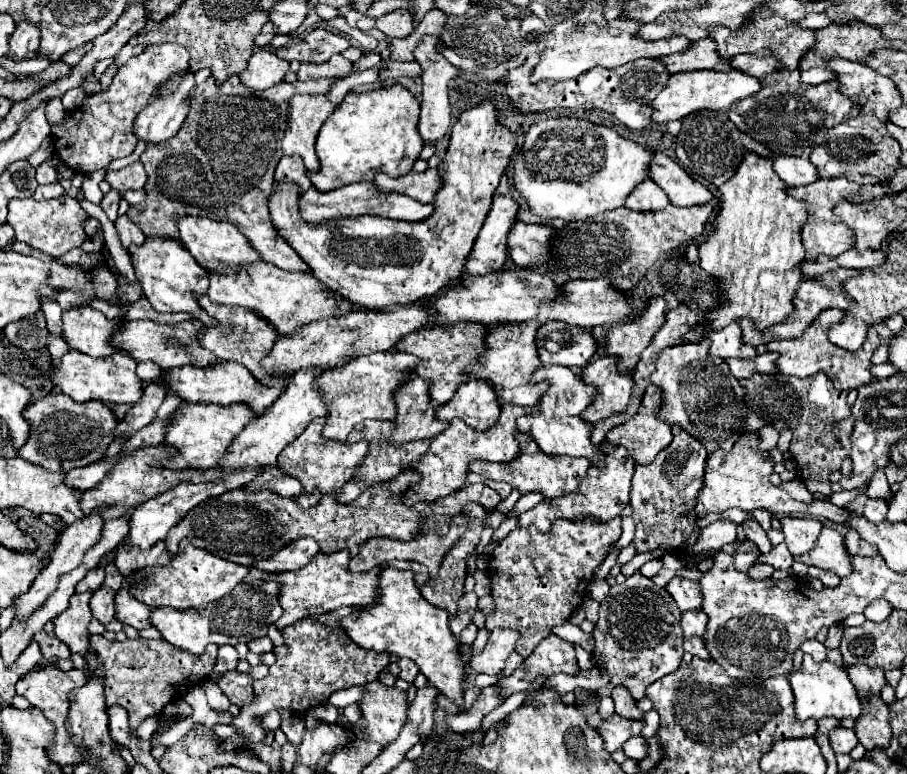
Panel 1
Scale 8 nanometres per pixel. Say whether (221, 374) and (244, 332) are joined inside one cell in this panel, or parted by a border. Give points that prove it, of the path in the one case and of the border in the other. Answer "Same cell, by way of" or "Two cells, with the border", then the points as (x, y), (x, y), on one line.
Two cells, with the border (218, 359), (242, 364), (261, 384), (278, 388), (281, 392)

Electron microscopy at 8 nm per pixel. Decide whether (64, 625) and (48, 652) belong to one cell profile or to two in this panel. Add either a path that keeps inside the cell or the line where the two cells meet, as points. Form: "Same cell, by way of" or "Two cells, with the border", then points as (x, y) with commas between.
Two cells, with the border (52, 623), (54, 626), (54, 633), (56, 634), (56, 637), (63, 644), (66, 644), (66, 647), (69, 647), (69, 650), (72, 653)

